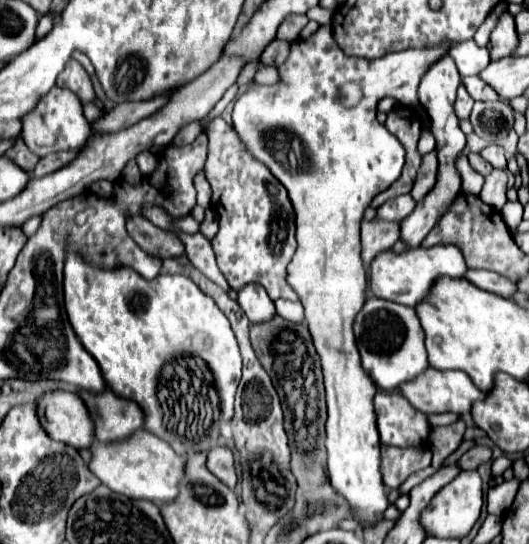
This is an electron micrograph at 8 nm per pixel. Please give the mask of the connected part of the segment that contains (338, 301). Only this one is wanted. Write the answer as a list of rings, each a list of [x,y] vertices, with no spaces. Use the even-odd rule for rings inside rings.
[[[323,25],[313,37],[305,41],[293,41],[289,59],[279,67],[281,83],[251,85],[235,101],[233,107],[233,127],[237,135],[253,153],[253,157],[265,163],[269,171],[285,185],[297,215],[297,251],[287,267],[287,283],[293,287],[301,305],[305,307],[305,321],[311,331],[315,349],[321,357],[321,367],[325,375],[329,411],[325,445],[329,453],[329,479],[337,493],[343,495],[353,507],[355,517],[363,523],[363,527],[381,521],[381,515],[389,507],[389,501],[379,471],[381,441],[373,407],[377,387],[361,367],[359,351],[353,337],[353,319],[367,299],[367,271],[361,261],[359,225],[363,221],[365,209],[371,205],[371,199],[399,179],[405,163],[403,145],[385,127],[381,127],[381,123],[377,123],[377,101],[385,95],[391,95],[403,106],[418,106],[417,90],[423,75],[433,63],[437,63],[449,53],[449,47],[451,43],[439,43],[435,47],[407,49],[399,53],[389,53],[375,61],[367,61],[361,57],[347,57],[335,43],[331,35],[331,25]],[[347,83],[356,84],[363,93],[361,101],[355,107],[346,107],[341,103],[341,92]],[[295,141],[299,141],[299,149],[293,145]],[[273,149],[289,149],[285,165],[273,157]]]

